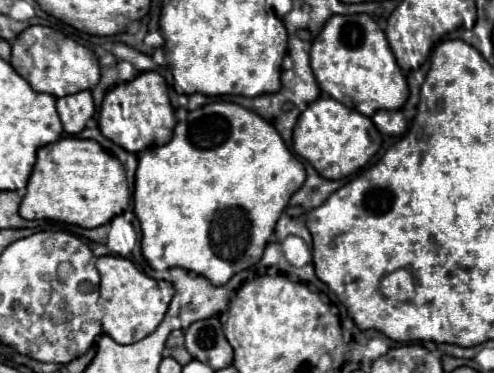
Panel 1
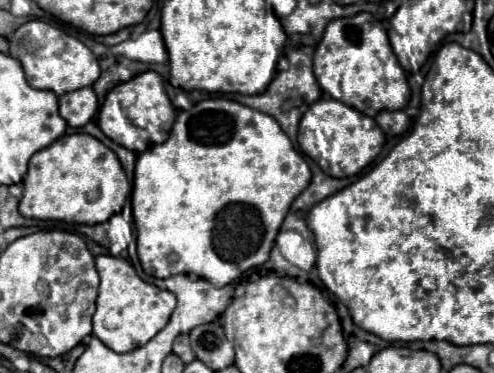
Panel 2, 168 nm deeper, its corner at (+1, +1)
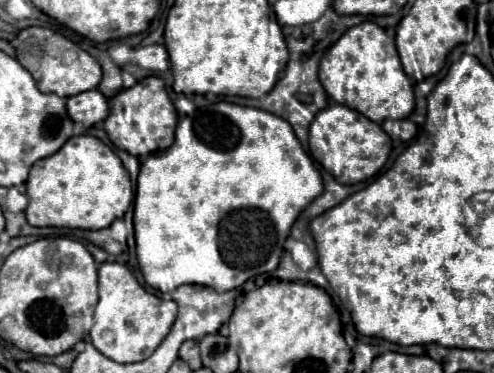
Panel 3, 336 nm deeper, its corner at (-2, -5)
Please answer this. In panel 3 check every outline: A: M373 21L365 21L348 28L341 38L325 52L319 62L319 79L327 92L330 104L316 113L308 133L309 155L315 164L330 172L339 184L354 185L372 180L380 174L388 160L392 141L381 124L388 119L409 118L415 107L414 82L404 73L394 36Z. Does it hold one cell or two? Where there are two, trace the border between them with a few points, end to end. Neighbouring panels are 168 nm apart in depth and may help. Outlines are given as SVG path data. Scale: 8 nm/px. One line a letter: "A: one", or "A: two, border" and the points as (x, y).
A: two, border (330, 102), (334, 101), (346, 105), (380, 125)

